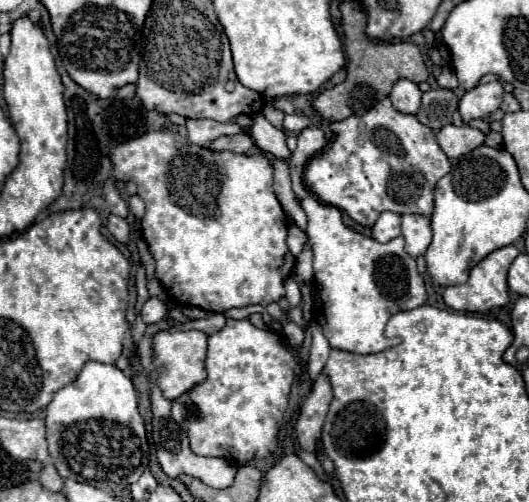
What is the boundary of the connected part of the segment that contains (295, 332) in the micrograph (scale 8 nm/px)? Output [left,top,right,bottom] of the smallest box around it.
[283,322,304,348]

